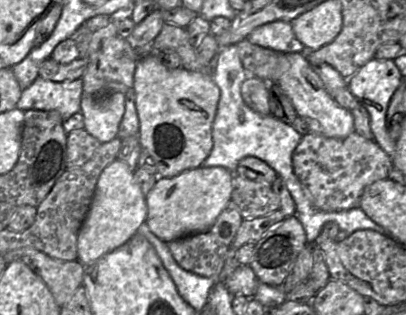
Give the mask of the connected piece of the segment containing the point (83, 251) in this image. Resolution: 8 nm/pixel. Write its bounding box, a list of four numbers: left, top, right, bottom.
[77,159,147,266]

